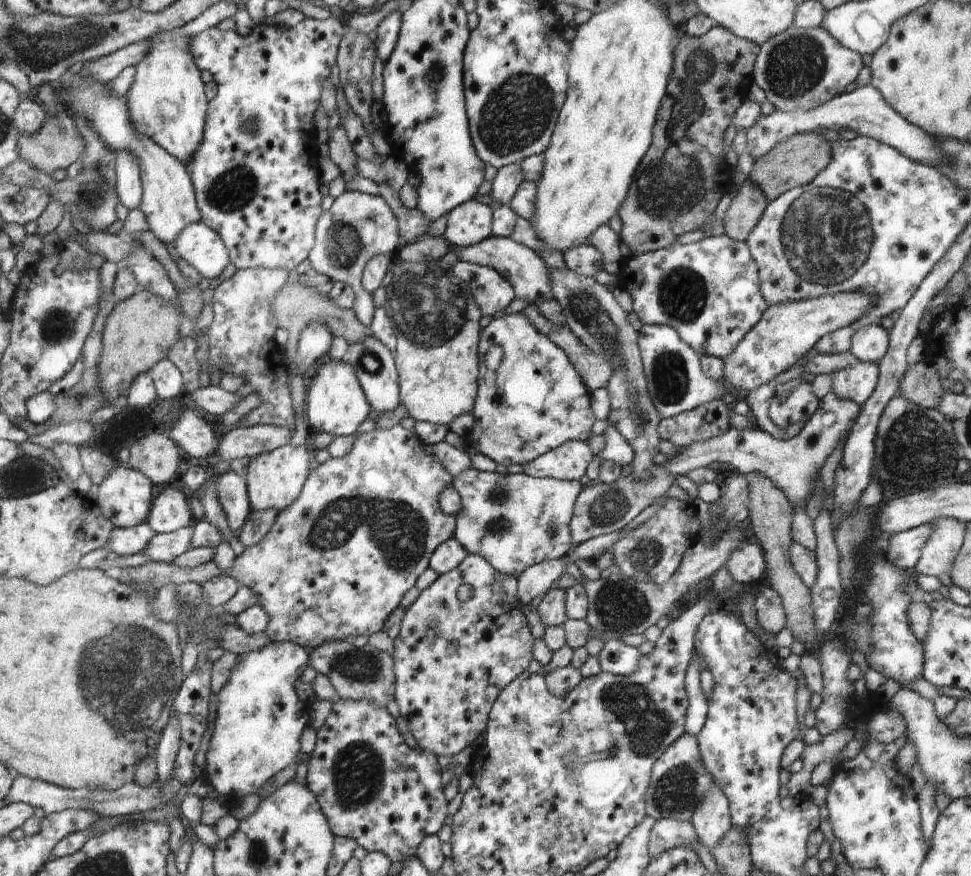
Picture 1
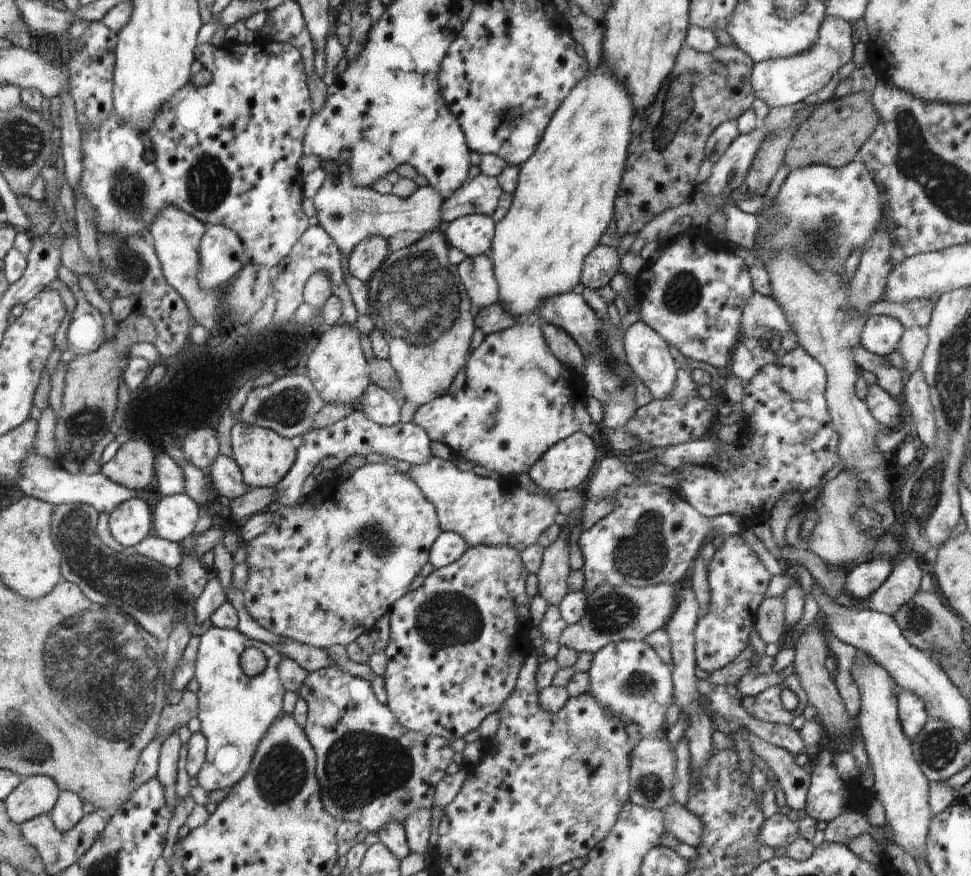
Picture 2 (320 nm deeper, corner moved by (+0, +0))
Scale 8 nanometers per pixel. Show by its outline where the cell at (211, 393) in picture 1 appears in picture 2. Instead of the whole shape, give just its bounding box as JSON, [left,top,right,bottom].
[236,375,325,440]

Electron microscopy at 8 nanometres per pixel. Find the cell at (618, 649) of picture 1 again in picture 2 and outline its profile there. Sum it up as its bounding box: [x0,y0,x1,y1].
[586,641,673,743]

